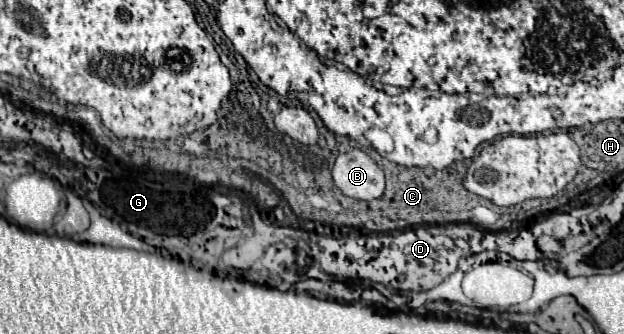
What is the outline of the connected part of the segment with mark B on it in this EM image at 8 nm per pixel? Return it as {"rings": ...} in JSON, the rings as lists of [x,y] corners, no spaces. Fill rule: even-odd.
{"rings":[[[362,149],[338,155],[332,167],[334,185],[352,199],[378,199],[384,193],[384,173]]]}

